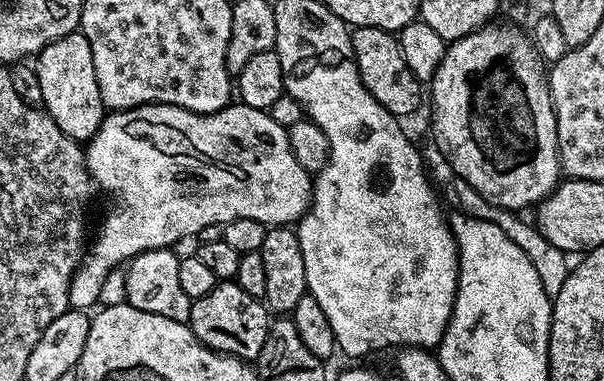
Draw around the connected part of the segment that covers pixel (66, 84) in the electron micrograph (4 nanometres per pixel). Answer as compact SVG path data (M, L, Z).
M80 30L51 42L35 57L44 111L72 140L87 142L105 121L107 109L101 101L99 82L95 78L95 58L91 58L91 42Z

